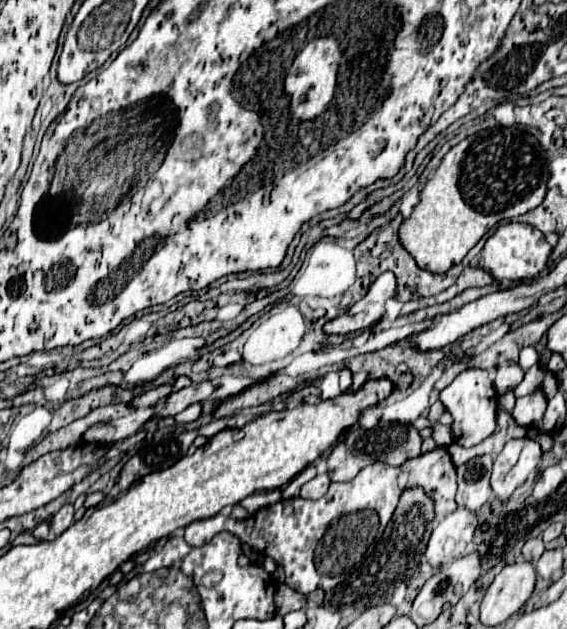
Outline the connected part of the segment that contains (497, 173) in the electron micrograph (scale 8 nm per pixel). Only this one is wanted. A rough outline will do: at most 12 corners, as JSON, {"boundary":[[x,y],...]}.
{"boundary":[[516,128],[456,144],[400,226],[448,272],[542,204],[546,152]]}

